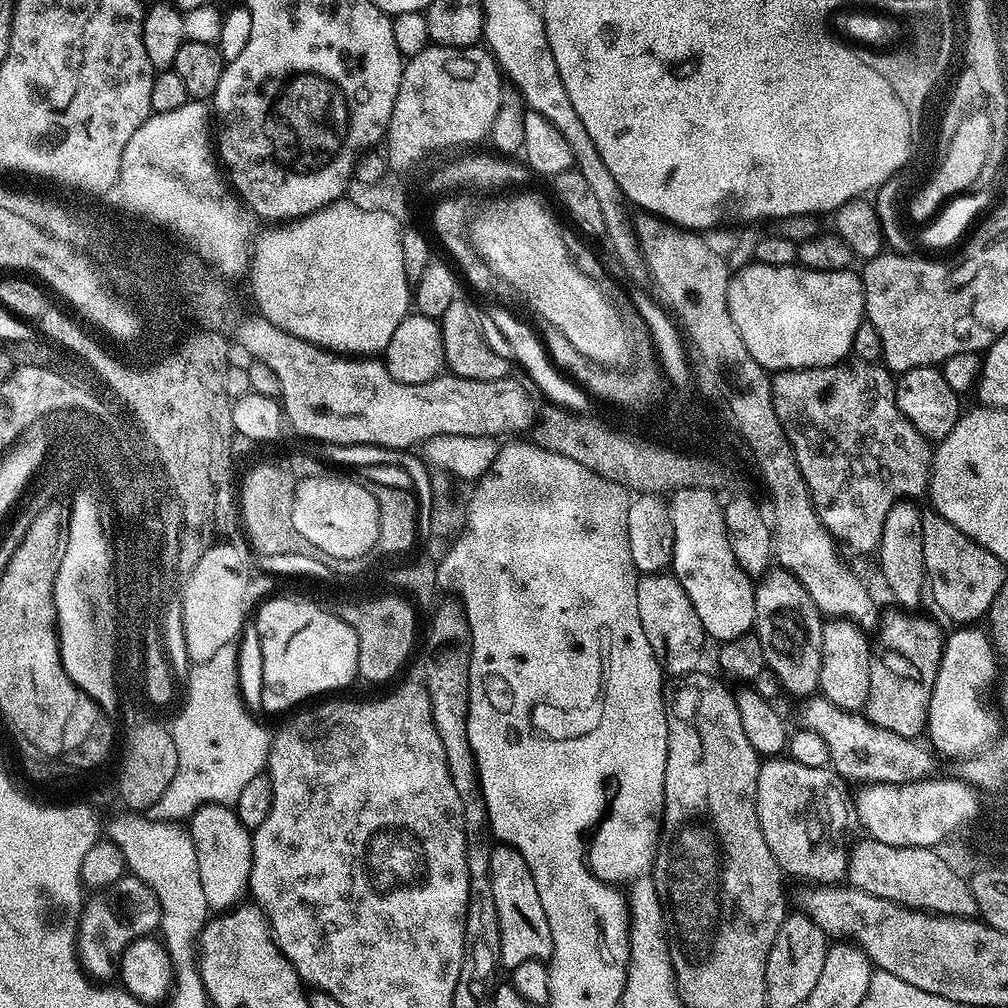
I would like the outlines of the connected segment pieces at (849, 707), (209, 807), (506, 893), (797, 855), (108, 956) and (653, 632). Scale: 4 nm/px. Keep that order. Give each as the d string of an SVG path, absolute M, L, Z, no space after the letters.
M829 619L822 638L822 670L819 695L847 712L859 713L870 694L870 666L873 645L868 644L865 629L848 620Z
M212 803L202 804L192 813L187 831L192 836L209 909L228 910L239 905L248 892L252 865L252 832L242 826L229 805Z
M497 843L490 858L490 874L494 886L494 902L498 905L498 922L502 930L502 946L500 947L500 963L505 969L516 968L522 962L531 960L552 959L552 935L550 922L546 922L546 910L542 910L542 898L538 898L538 886L534 886L534 878L530 866L526 866L526 858L518 854L509 844Z
M782 756L765 759L761 765L758 776L758 790L756 791L756 809L758 810L759 824L762 826L763 838L774 854L775 861L787 877L796 880L809 880L807 883L812 886L836 886L848 875L848 859L850 857L850 843L848 844L848 808L850 812L850 796L848 800L849 785L833 772L831 767L815 768L814 766L802 766L796 760Z
M126 874L112 885L110 894L101 896L104 896L101 900L89 899L83 905L78 920L78 955L89 977L104 982L107 976L117 975L120 955L131 940L152 936L159 929L160 906L150 886L131 874Z
M644 574L638 582L638 616L642 618L642 628L650 646L658 658L660 667L669 677L684 676L701 667L700 659L704 656L706 633L694 610L694 602L682 590L675 576L671 574Z

